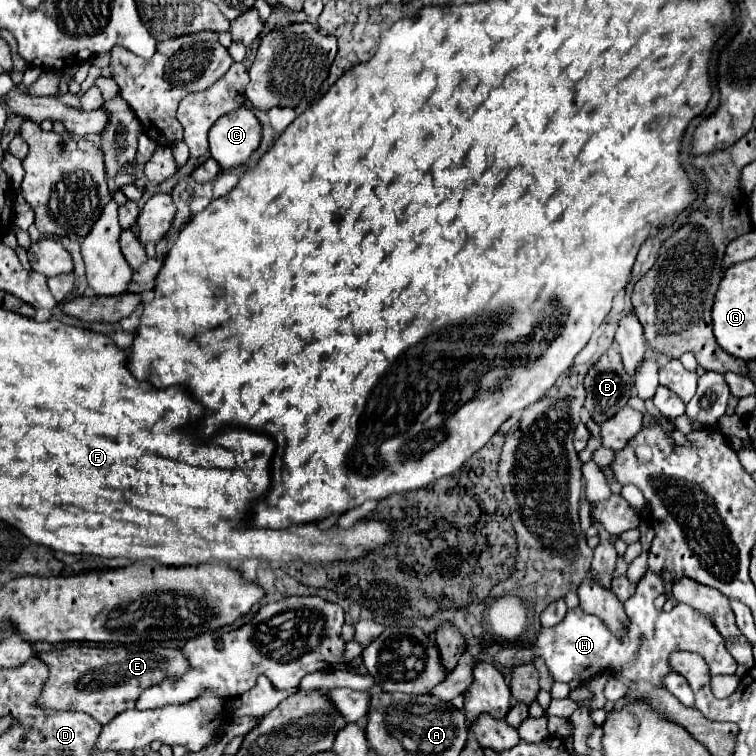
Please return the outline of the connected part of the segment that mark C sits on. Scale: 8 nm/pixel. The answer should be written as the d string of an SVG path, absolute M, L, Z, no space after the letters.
M237 108L221 116L209 132L211 156L223 170L241 166L261 142L261 124L249 108Z

